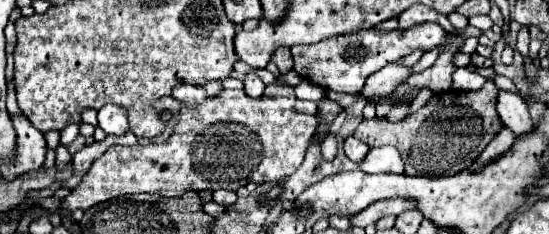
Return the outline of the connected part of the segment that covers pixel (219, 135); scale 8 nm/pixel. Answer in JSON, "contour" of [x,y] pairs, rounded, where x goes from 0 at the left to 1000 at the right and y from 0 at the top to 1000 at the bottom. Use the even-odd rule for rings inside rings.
{"contour":[[[506,350],[485,368],[477,419],[452,419],[444,385],[404,385],[397,410],[375,410],[372,436],[357,453],[328,453],[324,513],[317,556],[299,615],[248,615],[240,632],[204,624],[186,675],[171,684],[164,726],[153,744],[149,778],[113,855],[117,897],[157,897],[171,872],[193,863],[197,846],[233,838],[233,829],[284,829],[299,846],[313,846],[335,829],[339,812],[434,812],[452,778],[499,778],[525,761],[550,701],[557,632],[583,530],[579,487],[543,487],[536,470],[536,376],[514,368]]]}

